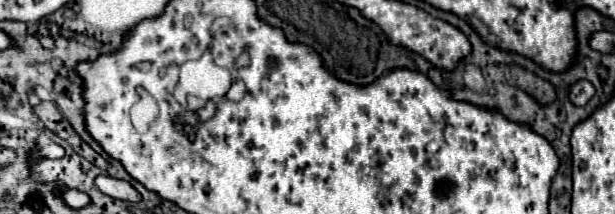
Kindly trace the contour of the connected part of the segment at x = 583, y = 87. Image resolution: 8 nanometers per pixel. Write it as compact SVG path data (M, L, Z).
M579 81L573 85L573 89L569 92L569 98L575 105L585 105L593 97L593 93L595 93L595 89L589 81Z

